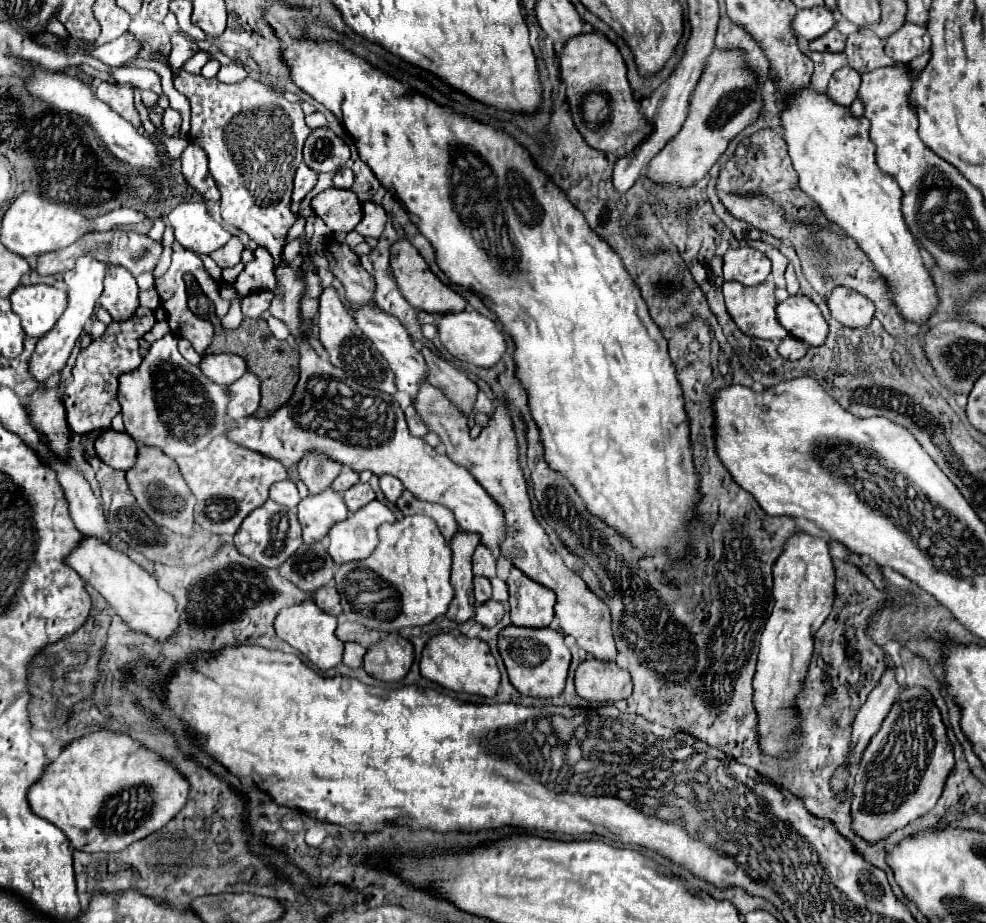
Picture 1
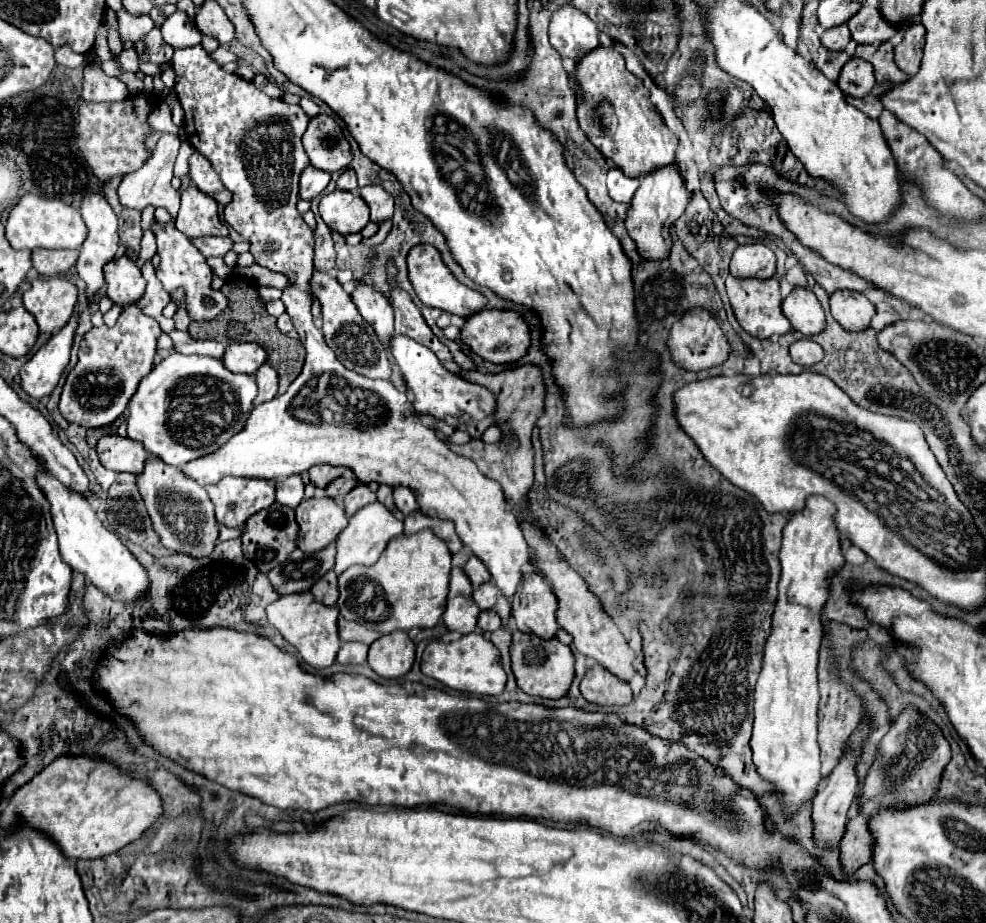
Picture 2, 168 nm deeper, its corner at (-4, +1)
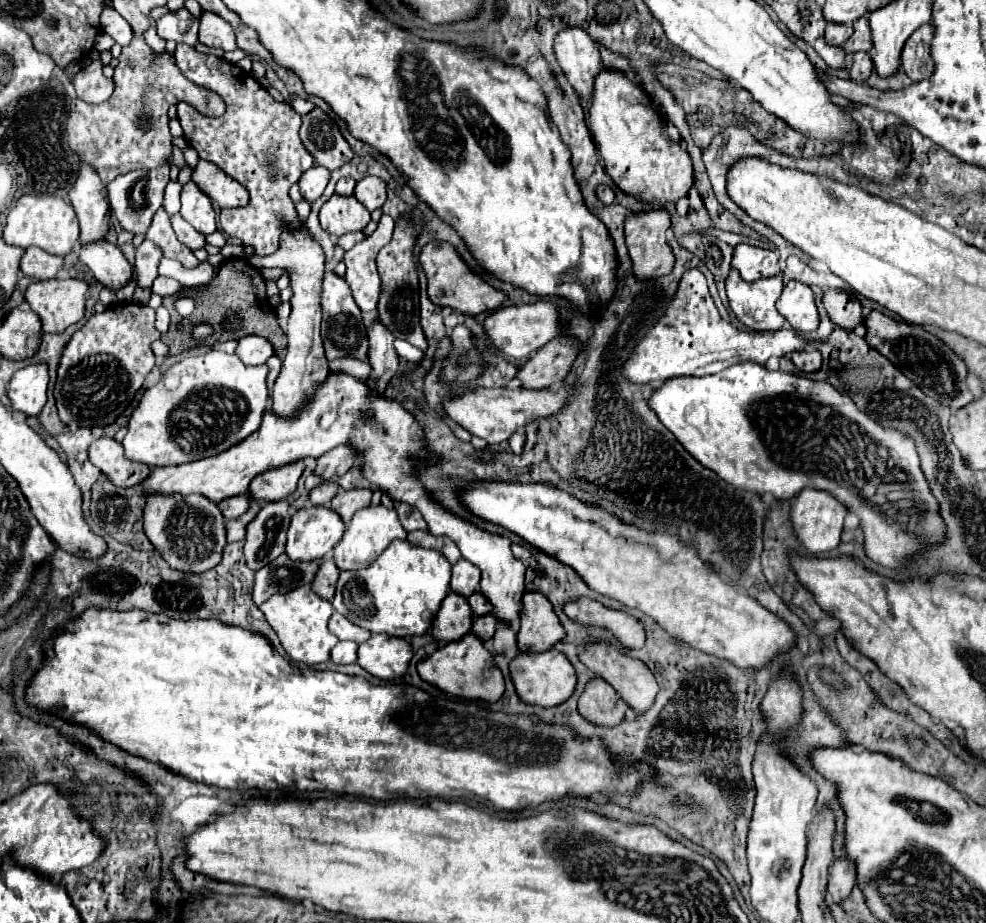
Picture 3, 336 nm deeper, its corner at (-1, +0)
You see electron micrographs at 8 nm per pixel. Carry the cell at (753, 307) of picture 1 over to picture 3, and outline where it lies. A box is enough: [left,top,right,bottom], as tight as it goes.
[726,268,784,332]

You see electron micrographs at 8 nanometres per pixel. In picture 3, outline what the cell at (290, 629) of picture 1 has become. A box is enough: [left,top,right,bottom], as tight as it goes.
[260,586,338,666]

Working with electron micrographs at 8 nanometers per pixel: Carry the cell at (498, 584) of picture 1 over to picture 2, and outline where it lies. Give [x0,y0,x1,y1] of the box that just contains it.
[495,595,511,625]

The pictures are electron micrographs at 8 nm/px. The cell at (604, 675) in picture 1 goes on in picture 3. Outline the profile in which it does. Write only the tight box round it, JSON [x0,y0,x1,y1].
[578,678,628,726]

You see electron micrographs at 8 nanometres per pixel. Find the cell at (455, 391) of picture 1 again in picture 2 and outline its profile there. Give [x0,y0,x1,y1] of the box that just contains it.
[387,259,451,359]

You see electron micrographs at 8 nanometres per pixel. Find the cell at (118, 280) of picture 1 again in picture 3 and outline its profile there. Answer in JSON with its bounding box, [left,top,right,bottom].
[80,240,132,290]

